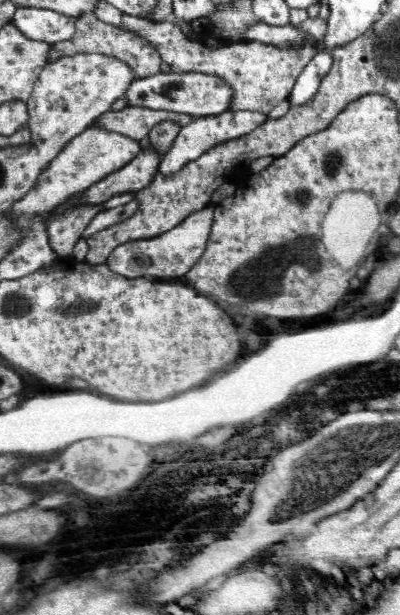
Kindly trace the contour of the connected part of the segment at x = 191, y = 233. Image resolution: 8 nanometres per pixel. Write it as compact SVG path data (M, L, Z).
M204 208L187 215L175 228L169 229L156 237L141 240L130 240L123 243L108 256L105 265L114 273L124 277L180 277L186 275L198 259L208 243L213 224L213 209Z

